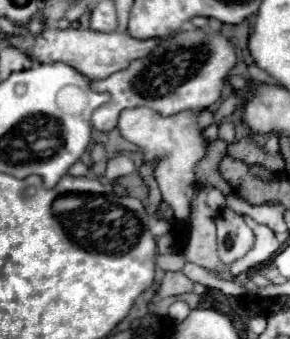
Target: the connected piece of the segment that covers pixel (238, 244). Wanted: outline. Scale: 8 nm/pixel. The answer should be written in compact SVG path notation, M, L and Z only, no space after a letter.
M223 209L217 215L217 255L223 265L247 255L255 243L255 233L247 223L231 209Z

